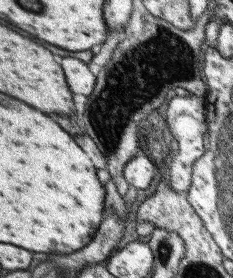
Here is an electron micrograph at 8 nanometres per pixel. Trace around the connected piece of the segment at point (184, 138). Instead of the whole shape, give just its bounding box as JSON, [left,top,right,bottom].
[165,93,210,191]

